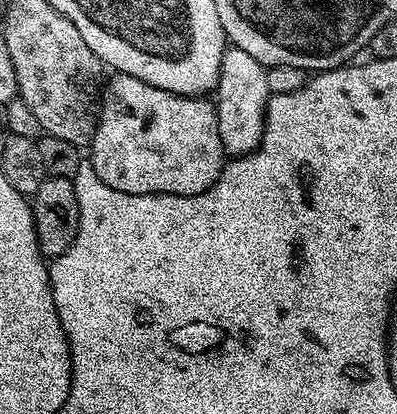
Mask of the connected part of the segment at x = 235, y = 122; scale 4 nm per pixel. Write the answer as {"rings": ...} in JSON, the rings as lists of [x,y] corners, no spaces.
{"rings":[[[230,46],[222,53],[220,76],[216,87],[218,131],[223,151],[230,156],[252,154],[260,144],[266,127],[266,106],[271,92],[266,79],[267,67],[261,66],[248,52]]]}

